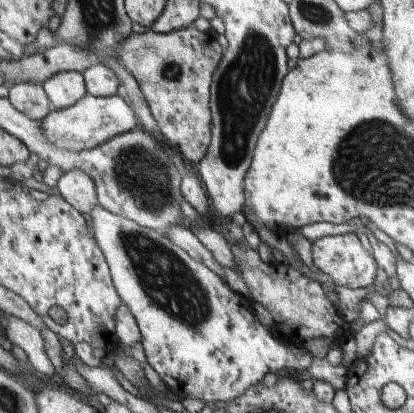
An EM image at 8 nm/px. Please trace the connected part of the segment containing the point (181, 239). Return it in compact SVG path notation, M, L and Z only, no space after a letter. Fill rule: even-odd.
M173 225L169 231L165 231L164 235L169 237L175 245L185 249L189 255L194 256L196 260L206 263L207 267L211 268L211 271L218 272L225 280L227 275L225 275L225 269L223 269L221 263L213 257L213 253L205 247L204 243L201 243L199 237L187 225Z

